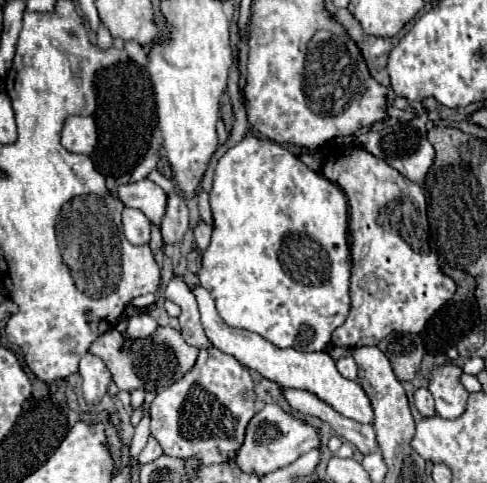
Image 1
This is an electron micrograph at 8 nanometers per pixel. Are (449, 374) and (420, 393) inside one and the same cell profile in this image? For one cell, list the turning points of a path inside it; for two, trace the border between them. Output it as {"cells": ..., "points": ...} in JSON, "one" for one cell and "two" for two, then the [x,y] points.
{"cells":"two","points":[[429,387],[429,390],[432,392],[434,398],[434,407],[436,415]]}

